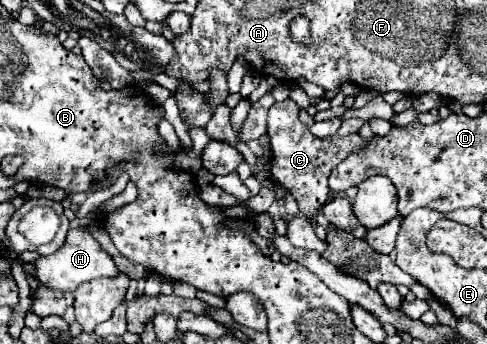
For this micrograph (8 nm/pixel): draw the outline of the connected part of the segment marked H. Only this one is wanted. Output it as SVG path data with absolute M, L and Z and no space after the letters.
M74 228L68 230L66 242L64 246L54 252L52 256L44 256L40 260L34 262L36 264L36 274L40 284L58 288L58 290L70 290L74 292L80 284L94 280L94 278L102 278L102 276L116 276L118 268L114 264L114 260L102 250L102 246L92 238L92 234L88 232L88 228Z

